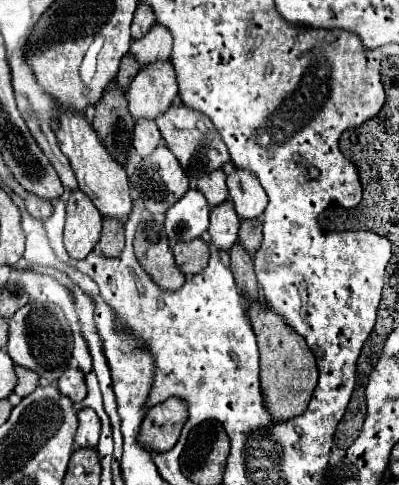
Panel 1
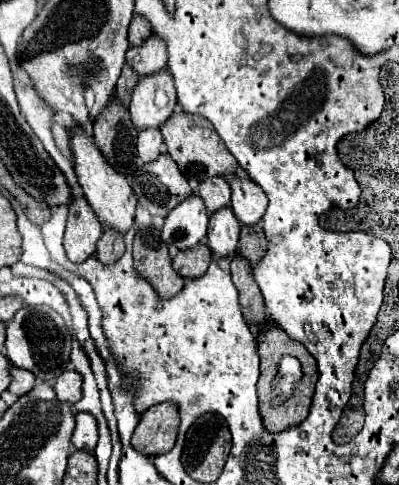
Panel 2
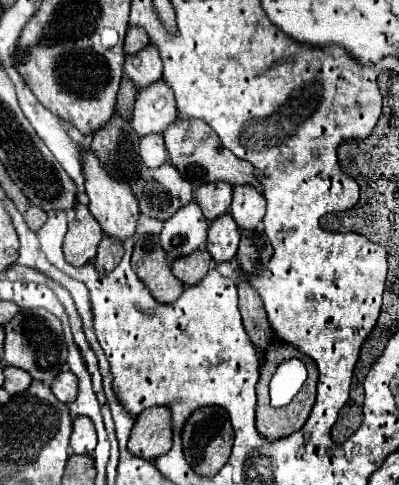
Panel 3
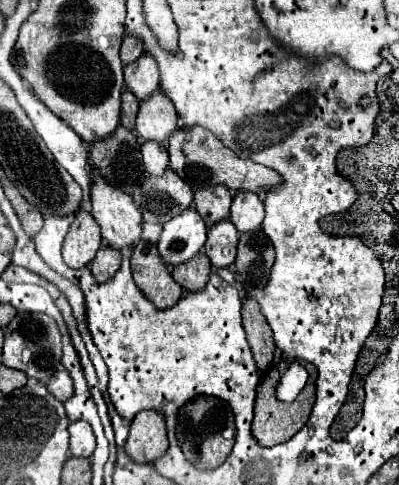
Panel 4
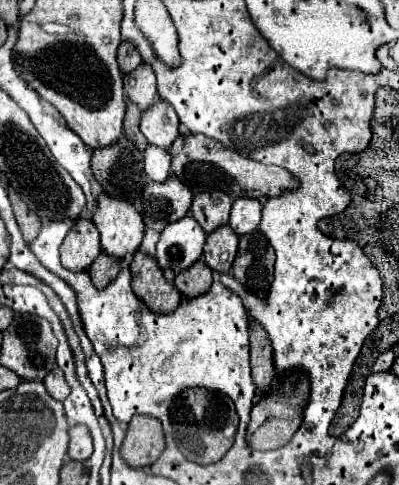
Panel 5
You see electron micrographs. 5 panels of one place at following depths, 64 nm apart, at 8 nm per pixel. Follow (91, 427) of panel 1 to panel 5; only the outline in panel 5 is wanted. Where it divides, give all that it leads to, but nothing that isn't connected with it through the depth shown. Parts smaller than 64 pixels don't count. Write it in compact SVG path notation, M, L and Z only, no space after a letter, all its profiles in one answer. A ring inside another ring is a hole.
M72 426L70 428L70 448L68 448L68 456L72 460L84 462L88 460L92 454L92 438L86 426Z

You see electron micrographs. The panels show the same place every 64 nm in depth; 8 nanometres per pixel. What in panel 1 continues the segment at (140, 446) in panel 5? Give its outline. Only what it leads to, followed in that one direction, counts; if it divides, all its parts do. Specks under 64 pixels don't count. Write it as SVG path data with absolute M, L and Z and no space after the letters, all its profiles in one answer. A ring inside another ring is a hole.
M168 398L162 404L152 406L140 426L138 442L150 452L170 450L180 436L180 430L186 422L186 404L178 398Z

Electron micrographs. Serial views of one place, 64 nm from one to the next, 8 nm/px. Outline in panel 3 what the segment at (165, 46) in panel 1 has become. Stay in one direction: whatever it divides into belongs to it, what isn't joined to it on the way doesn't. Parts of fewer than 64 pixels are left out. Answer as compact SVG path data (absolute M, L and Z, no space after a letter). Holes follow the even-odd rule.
M146 46L134 56L126 58L124 74L136 84L138 90L158 82L162 78L162 60L154 46Z

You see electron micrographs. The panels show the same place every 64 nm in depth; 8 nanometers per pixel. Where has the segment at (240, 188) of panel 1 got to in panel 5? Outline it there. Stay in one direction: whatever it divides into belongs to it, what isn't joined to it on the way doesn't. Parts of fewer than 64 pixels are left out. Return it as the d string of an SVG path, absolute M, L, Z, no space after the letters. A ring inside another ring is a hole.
M236 198L236 202L232 204L228 224L238 236L244 236L258 228L260 212L262 212L262 206L256 198Z

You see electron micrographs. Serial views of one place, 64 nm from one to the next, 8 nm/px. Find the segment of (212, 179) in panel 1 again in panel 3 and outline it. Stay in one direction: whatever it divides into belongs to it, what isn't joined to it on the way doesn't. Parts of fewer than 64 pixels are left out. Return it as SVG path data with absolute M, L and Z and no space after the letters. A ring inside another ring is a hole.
M226 182L204 184L196 190L194 200L198 202L206 220L214 222L218 216L224 216L228 212L228 206L232 202L232 186Z

